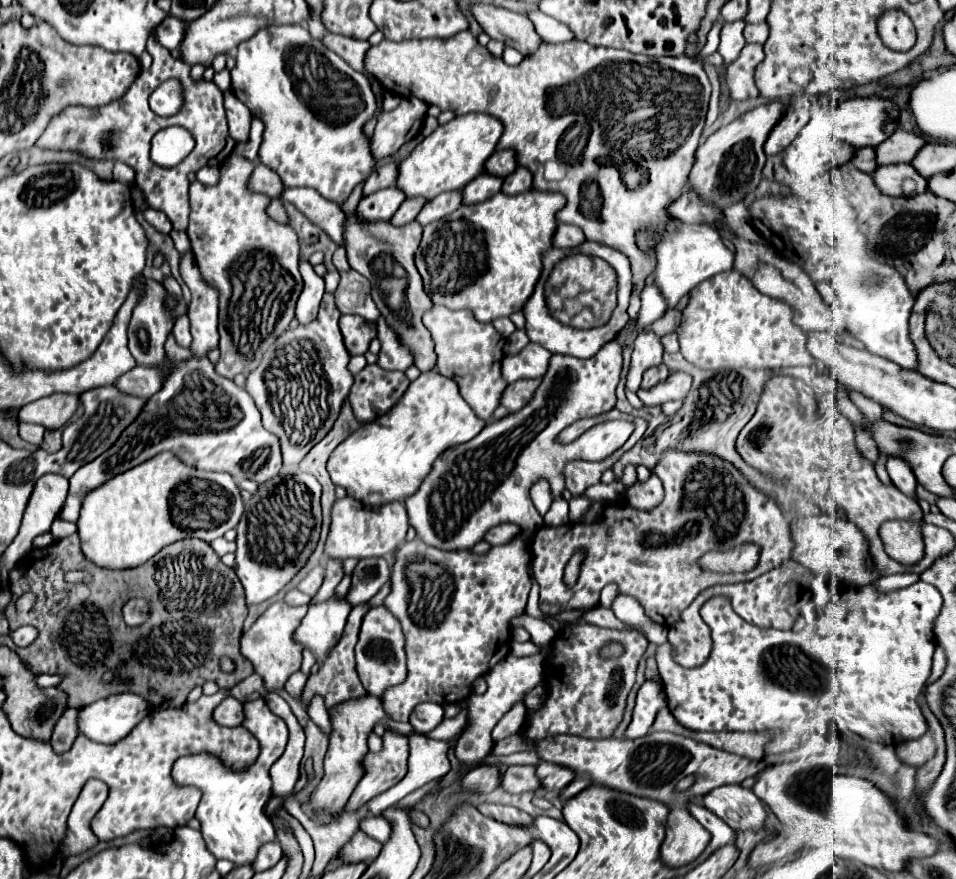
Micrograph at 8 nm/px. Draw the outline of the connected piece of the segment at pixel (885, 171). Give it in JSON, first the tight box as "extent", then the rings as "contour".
{"extent":[872,164,926,198],"contour":[[[888,164],[888,166],[878,166],[874,172],[872,172],[872,178],[874,178],[874,184],[876,188],[884,194],[884,196],[892,196],[892,198],[898,198],[902,196],[900,192],[900,184],[904,178],[910,178],[916,182],[916,188],[914,188],[914,194],[922,194],[926,192],[926,180],[914,172],[914,168],[910,164]]]}

